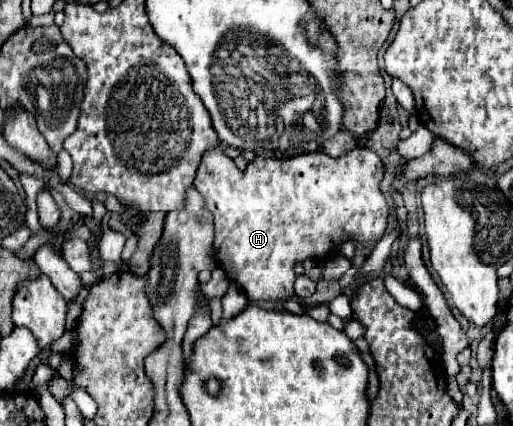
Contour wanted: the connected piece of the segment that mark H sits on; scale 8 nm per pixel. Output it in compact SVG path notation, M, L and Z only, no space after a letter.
M360 145L342 157L330 157L326 153L308 153L290 159L256 157L244 171L236 169L222 147L216 147L204 153L194 187L204 197L204 207L214 219L214 253L218 267L244 289L250 301L262 301L292 297L296 267L306 259L324 259L332 251L338 251L346 241L352 241L358 247L376 247L386 235L390 217L386 197L380 191L382 179L382 159Z

